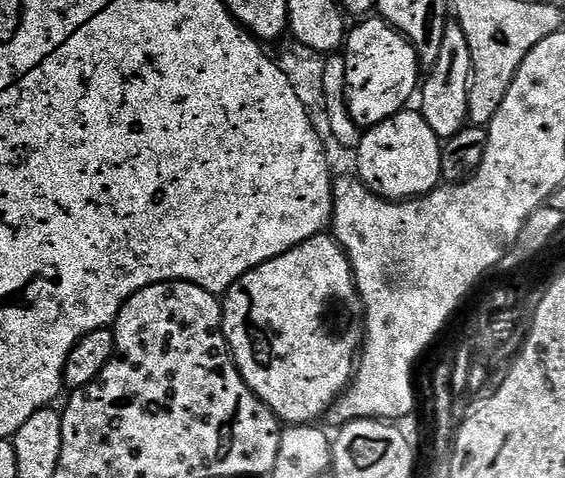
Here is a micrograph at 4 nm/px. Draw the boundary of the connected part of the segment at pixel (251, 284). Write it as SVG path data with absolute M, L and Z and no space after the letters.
M330 233L315 234L305 240L300 246L295 246L289 252L245 272L245 276L238 278L222 295L223 308L223 335L227 347L231 349L231 356L235 359L235 366L241 372L245 384L254 392L262 402L273 411L283 424L315 424L319 417L326 415L339 399L340 394L350 387L357 373L357 347L362 343L365 333L365 319L363 317L363 304L358 290L355 288L355 274L351 270L351 261L347 253L339 247L338 242Z

